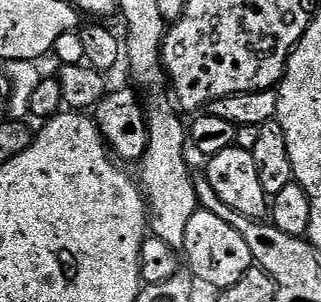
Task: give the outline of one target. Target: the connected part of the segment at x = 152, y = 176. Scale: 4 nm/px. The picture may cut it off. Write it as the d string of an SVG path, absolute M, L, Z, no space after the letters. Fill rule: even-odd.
M170 103L148 104L149 140L143 156L145 168L139 174L139 182L141 190L145 192L152 234L167 241L167 245L181 249L185 246L187 221L191 221L191 217L199 210L199 203L197 187L193 184L193 175L189 172L188 161L185 160L187 123L180 119L182 116L178 108Z

